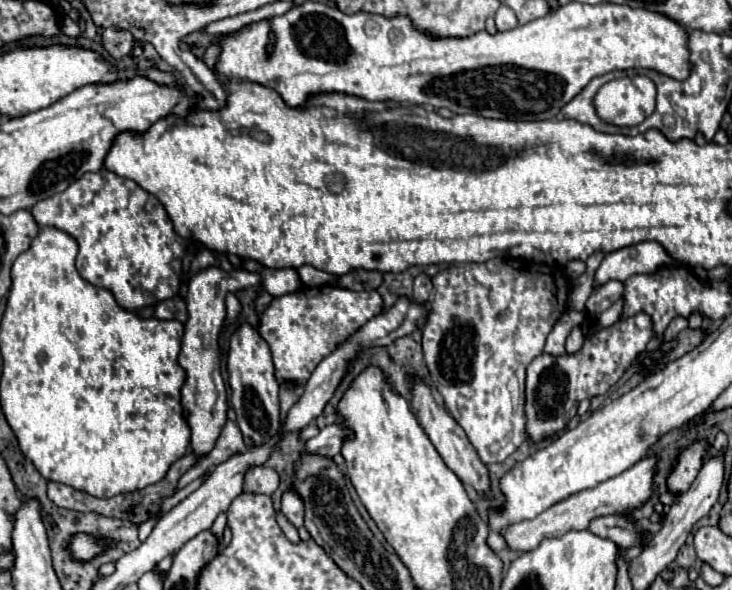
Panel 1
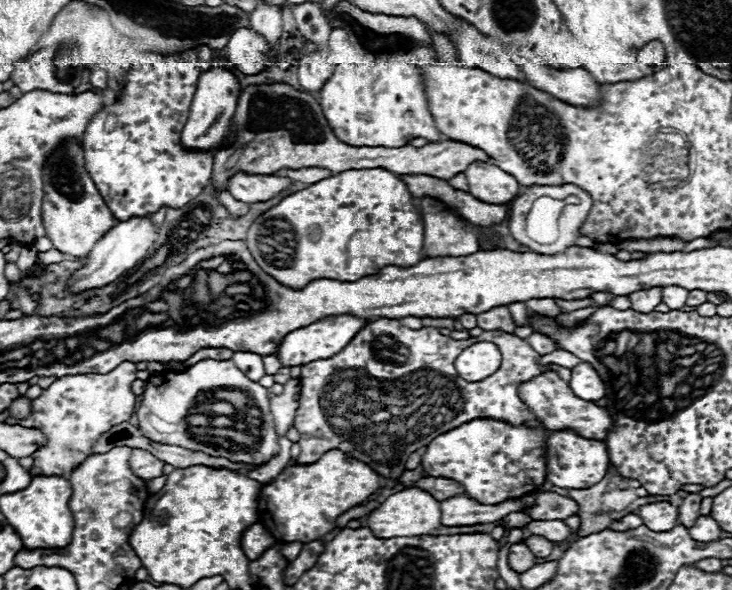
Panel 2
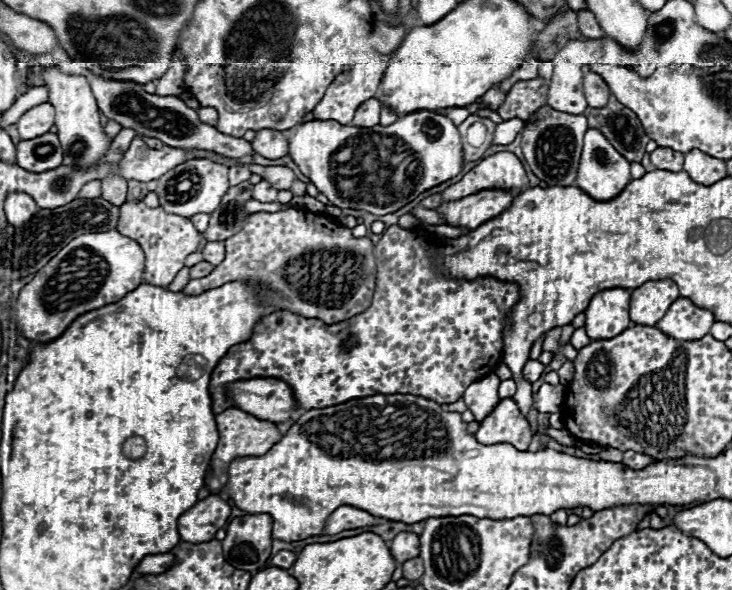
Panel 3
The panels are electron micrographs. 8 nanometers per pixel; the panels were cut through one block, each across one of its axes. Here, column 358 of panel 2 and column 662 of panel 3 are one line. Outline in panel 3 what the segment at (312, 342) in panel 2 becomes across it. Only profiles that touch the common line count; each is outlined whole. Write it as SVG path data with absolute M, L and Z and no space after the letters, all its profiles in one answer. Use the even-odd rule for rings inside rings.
M676 298L668 308L666 316L656 324L668 336L676 340L698 340L710 332L714 324L712 310L694 306L688 298Z

